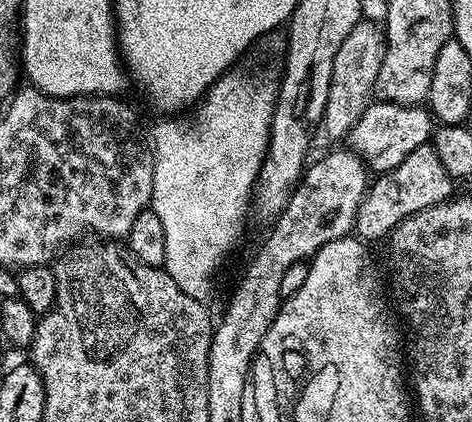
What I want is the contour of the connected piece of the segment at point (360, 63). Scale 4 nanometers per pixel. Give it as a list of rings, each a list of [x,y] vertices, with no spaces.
[[[361,19],[343,39],[341,47],[334,55],[331,67],[330,89],[327,91],[326,107],[318,122],[319,132],[328,139],[343,140],[353,123],[362,115],[370,103],[375,88],[378,70],[385,57],[386,33],[372,21]]]

